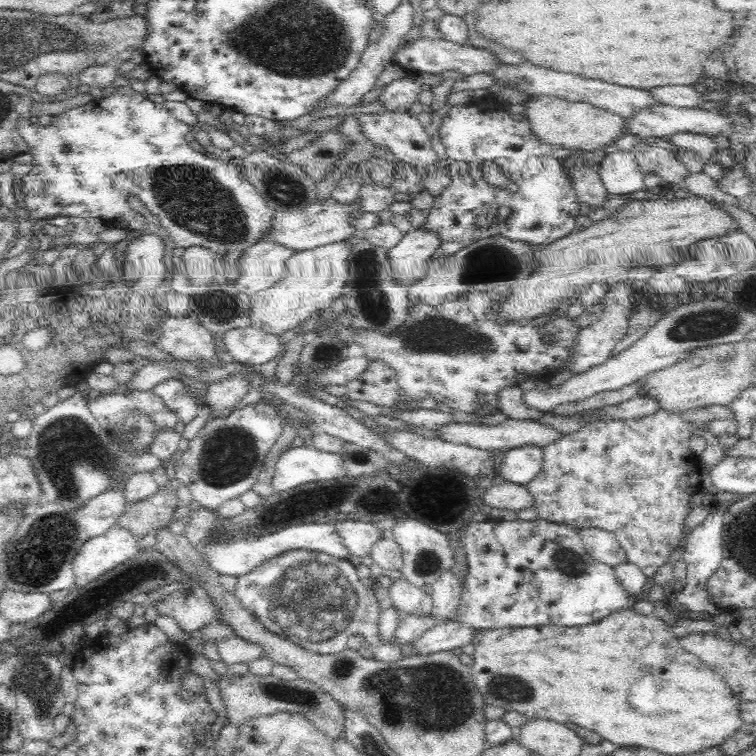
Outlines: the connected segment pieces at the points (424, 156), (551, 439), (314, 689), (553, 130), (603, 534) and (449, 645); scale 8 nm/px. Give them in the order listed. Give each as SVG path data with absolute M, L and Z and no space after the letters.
M386 111L378 113L356 115L360 119L360 134L372 141L376 147L388 149L399 161L408 163L416 169L420 176L428 172L430 166L442 164L442 160L436 155L430 143L431 137L426 133L426 129L420 125L415 116L408 112Z
M507 419L498 425L476 425L476 424L460 424L456 422L454 424L443 426L436 430L442 435L442 439L445 442L452 442L462 446L470 446L478 450L494 451L502 450L513 450L514 448L523 448L524 446L538 446L538 448L544 449L548 444L557 442L563 434L557 432L554 428L549 428L548 425L541 424L541 422L527 420L514 420Z
M247 670L246 674L240 677L237 674L221 676L218 686L222 695L222 703L226 707L227 718L234 726L239 727L246 720L255 716L268 716L275 712L291 712L304 715L332 741L338 740L340 736L345 736L344 711L346 709L330 693L322 690L313 682L300 678L287 681L276 678L272 674L256 676Z
M540 95L528 102L526 101L524 109L523 114L528 117L528 123L530 123L530 127L532 127L532 133L534 133L540 141L573 151L593 152L599 150L604 145L611 145L626 132L626 118L590 103L574 102L552 95Z
M584 528L579 535L588 555L600 564L615 567L627 562L625 552L613 533L600 528Z
M454 620L436 622L434 628L424 631L420 638L412 644L414 654L432 654L435 652L448 652L453 648L462 648L472 642L477 630Z

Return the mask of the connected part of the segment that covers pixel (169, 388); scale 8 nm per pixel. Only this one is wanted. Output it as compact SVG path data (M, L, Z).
M178 378L163 380L151 388L151 391L161 398L162 403L176 415L176 419L182 424L188 425L201 408L196 405L196 398L191 397Z

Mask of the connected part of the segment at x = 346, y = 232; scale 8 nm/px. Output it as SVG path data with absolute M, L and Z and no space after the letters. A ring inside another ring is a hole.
M332 197L320 200L316 199L303 209L287 209L275 211L270 232L262 234L260 240L274 241L294 252L312 250L325 244L346 241L346 238L357 234L353 228L352 220L363 212L360 198L351 205L336 203Z

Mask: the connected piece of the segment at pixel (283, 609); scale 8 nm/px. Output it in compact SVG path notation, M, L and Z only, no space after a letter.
M290 550L262 562L248 574L238 577L235 585L235 597L240 601L242 608L246 609L260 624L284 640L297 644L314 654L335 655L347 649L346 643L350 636L362 636L363 642L370 645L374 659L390 663L402 660L402 648L396 637L387 641L380 639L379 604L374 591L368 586L379 589L381 586L373 578L368 566L359 564L355 566L346 559L339 559L324 552L311 552L310 550Z

